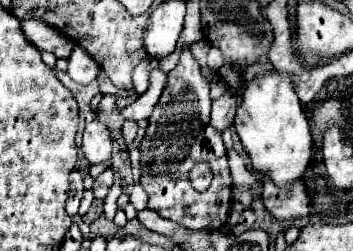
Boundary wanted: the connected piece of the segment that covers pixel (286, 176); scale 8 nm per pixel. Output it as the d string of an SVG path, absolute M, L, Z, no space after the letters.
M261 74L255 78L255 82L251 82L251 86L247 86L237 104L235 130L253 166L263 176L273 178L273 182L281 188L291 186L295 180L303 180L303 172L311 162L313 140L307 118L301 110L301 102L287 74Z

